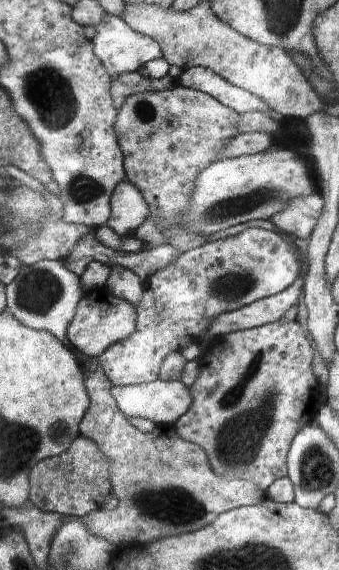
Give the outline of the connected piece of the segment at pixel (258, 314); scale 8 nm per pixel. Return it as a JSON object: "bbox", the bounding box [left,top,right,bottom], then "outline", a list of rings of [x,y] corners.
{"bbox":[203,237,308,341],"outline":[[[290,237],[290,241],[294,241],[294,249],[298,249],[298,253],[294,253],[296,257],[296,263],[298,263],[298,275],[296,281],[290,284],[288,289],[284,292],[277,293],[276,295],[253,301],[252,304],[243,306],[242,309],[230,310],[228,312],[221,313],[215,320],[211,320],[210,329],[203,334],[203,341],[211,340],[218,336],[225,336],[230,332],[244,331],[255,327],[260,327],[272,322],[279,321],[286,315],[288,309],[292,309],[294,305],[298,304],[300,299],[300,293],[305,287],[305,281],[308,279],[308,265],[307,265],[307,254],[305,254],[300,247],[304,245],[303,242],[298,241]]]}

